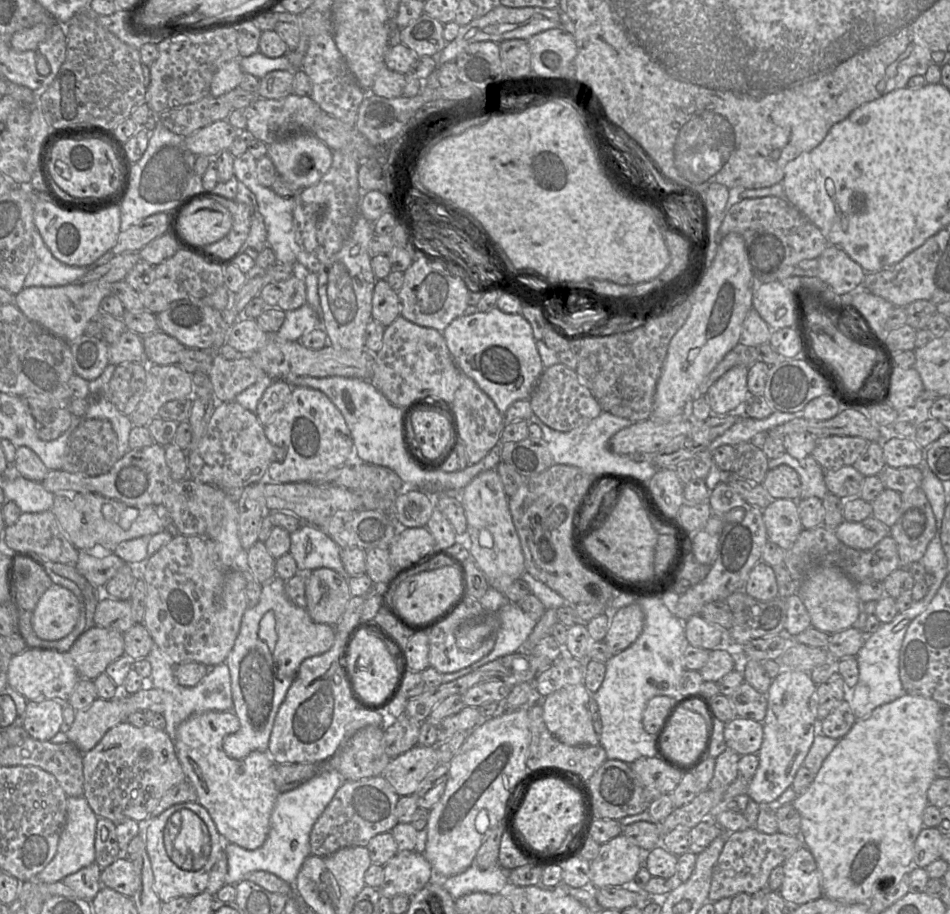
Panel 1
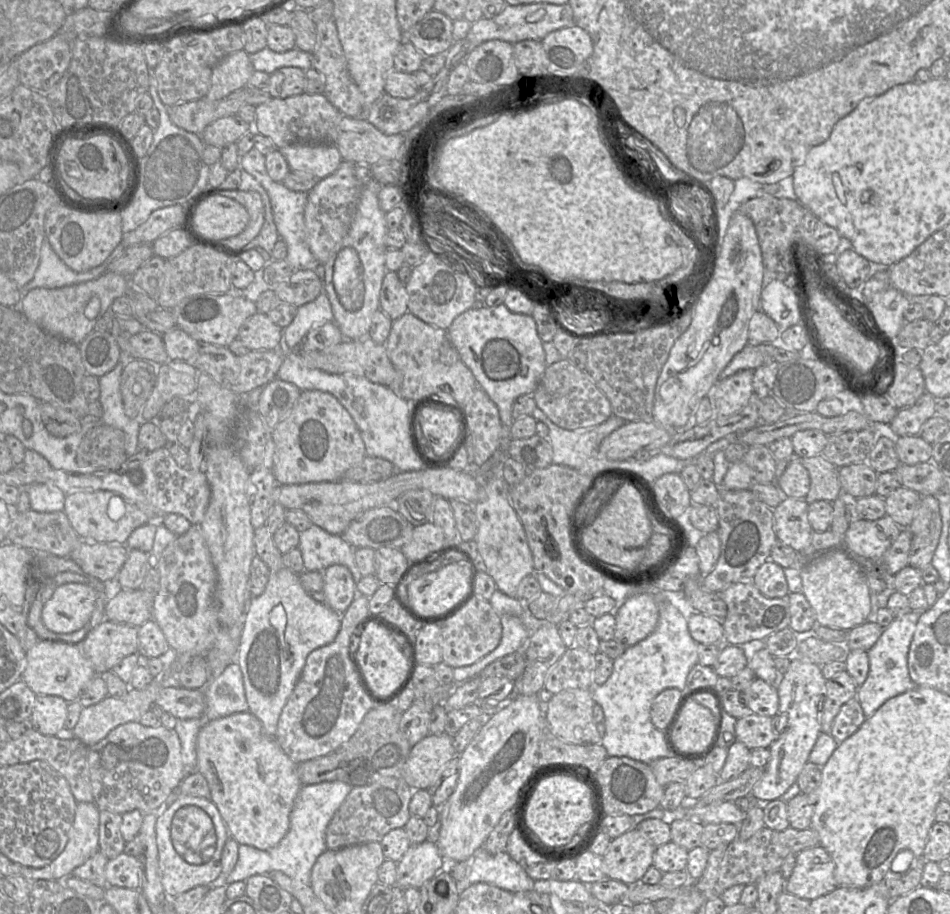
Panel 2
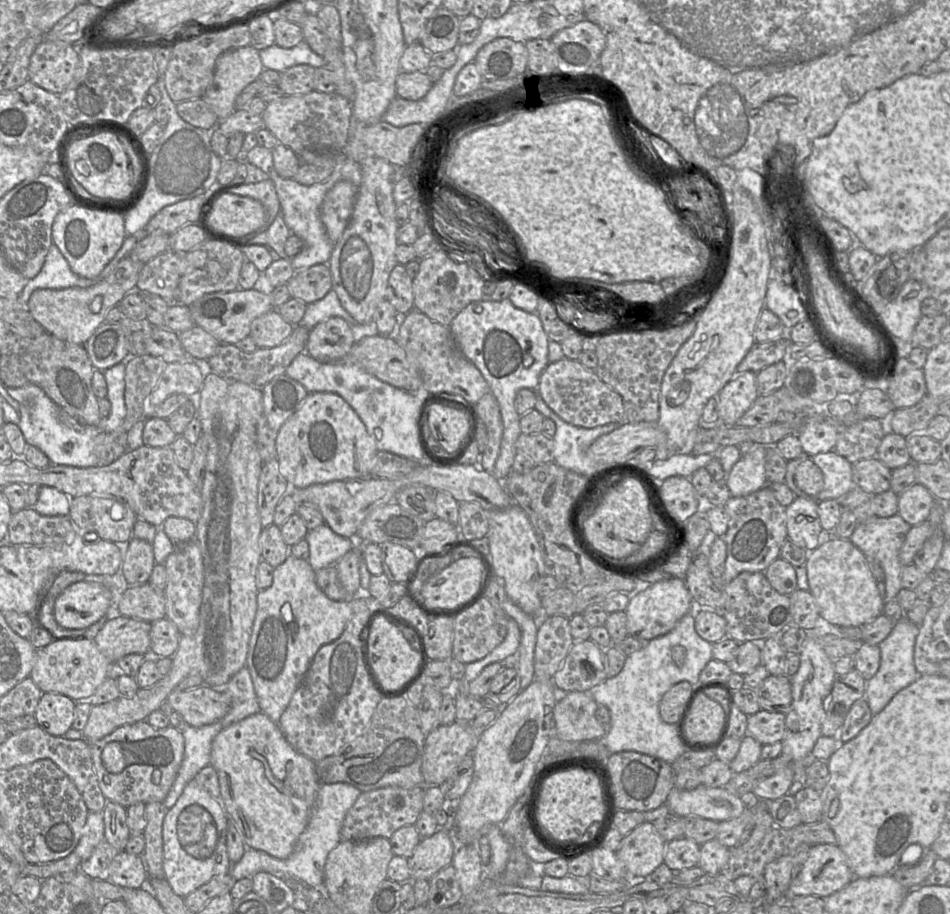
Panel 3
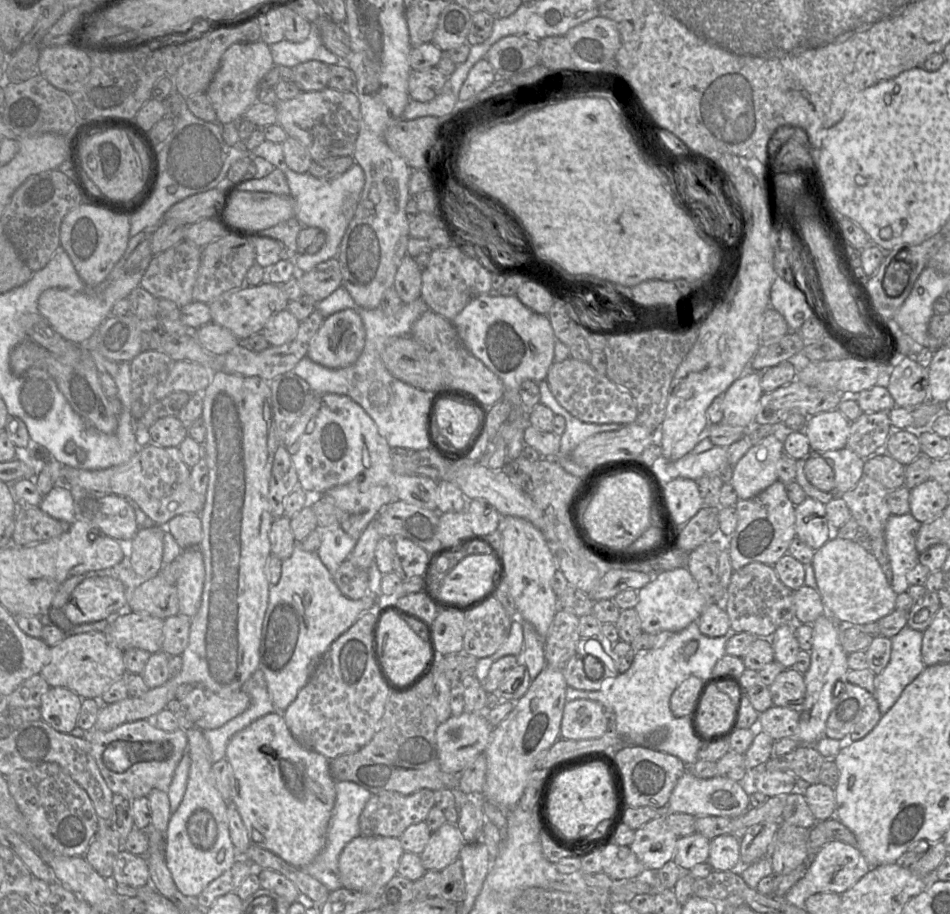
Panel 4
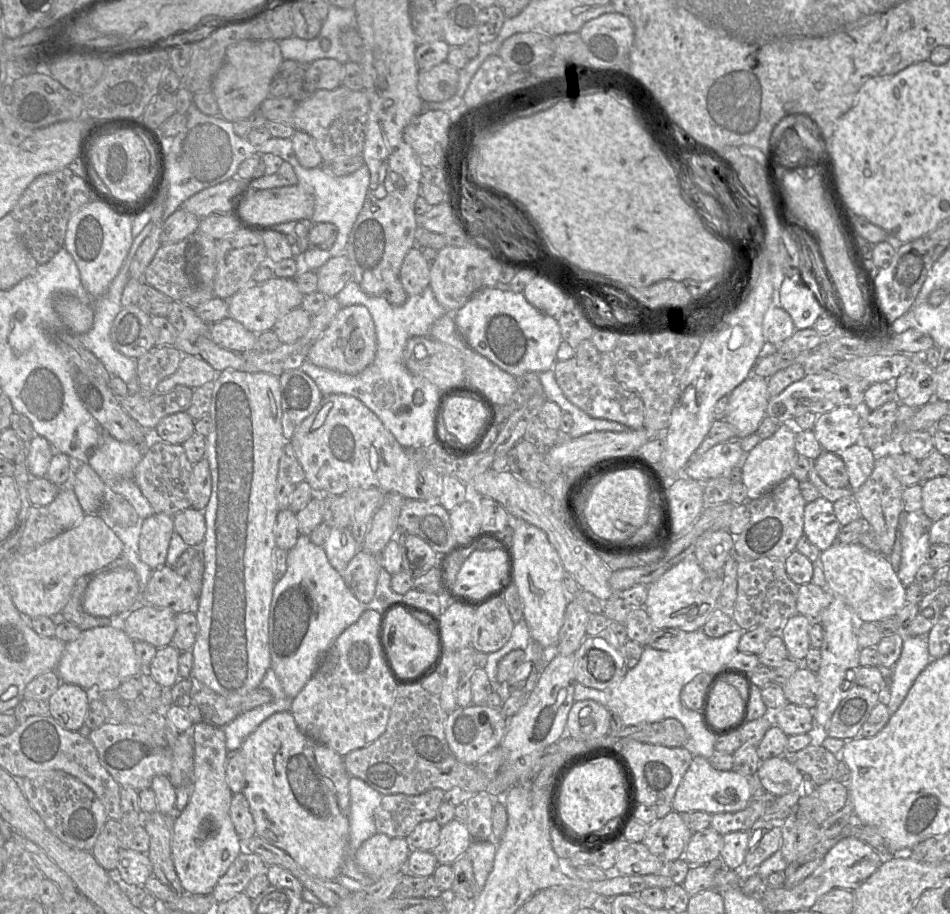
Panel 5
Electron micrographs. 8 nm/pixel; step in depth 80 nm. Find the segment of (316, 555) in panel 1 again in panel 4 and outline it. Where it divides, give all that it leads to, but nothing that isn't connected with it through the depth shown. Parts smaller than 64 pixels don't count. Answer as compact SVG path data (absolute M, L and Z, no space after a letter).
M341 526L317 529L321 530L321 544L316 552L327 569L334 573L340 564L351 555L356 540L347 534Z

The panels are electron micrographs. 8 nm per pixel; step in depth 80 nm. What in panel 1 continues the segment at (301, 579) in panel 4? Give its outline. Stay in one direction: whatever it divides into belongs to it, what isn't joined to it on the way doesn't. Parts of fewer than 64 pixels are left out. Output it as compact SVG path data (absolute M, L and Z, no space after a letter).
M275 576L263 584L259 602L244 612L234 647L225 660L231 677L232 711L240 721L239 730L223 740L223 750L230 758L242 759L253 751L268 750L276 715L301 663L327 652L334 644L335 626L314 622L305 607L296 605L286 596L285 582Z

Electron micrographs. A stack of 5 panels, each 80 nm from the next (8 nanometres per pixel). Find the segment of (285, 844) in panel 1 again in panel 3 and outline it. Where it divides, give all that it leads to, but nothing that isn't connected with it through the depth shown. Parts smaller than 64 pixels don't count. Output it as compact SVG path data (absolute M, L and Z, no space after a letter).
M347 783L321 784L307 825L287 858L279 859L264 851L246 847L241 859L232 864L228 873L238 881L252 878L257 872L268 872L284 880L299 881L315 889L324 888L324 866L327 856L341 841L340 829L343 820L361 793L362 791Z

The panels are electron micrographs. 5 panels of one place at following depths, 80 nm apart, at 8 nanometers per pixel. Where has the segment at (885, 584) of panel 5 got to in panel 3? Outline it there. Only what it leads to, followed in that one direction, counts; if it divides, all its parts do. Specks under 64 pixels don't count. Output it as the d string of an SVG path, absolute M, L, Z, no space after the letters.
M825 537L816 549L810 551L805 567L809 591L812 593L819 607L821 624L840 627L862 627L864 624L875 620L883 614L885 601L872 576L868 560L863 552L849 539Z

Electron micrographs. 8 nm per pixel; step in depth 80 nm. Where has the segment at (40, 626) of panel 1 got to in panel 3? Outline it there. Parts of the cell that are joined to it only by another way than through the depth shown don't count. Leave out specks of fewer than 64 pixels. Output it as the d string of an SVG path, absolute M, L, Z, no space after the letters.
M81 581L67 587L55 600L54 618L66 629L85 629L108 611L111 592L98 582Z

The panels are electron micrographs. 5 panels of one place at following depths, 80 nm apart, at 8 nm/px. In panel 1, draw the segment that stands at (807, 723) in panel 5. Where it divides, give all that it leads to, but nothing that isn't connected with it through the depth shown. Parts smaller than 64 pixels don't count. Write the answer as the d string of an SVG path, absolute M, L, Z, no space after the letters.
M738 718L725 724L724 739L728 748L740 756L758 753L763 741L762 722Z

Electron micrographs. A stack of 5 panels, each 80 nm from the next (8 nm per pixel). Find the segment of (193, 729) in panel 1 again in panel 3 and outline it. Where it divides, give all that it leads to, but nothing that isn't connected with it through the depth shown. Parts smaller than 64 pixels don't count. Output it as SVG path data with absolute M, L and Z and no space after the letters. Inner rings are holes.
M259 712L229 725L216 735L212 742L209 765L216 770L218 776L220 801L229 820L234 822L242 834L246 847L264 851L279 859L287 858L307 825L321 786L316 774L315 762L295 751L286 741L279 726L266 714ZM253 752L267 760L274 778L282 783L282 788L274 787L268 780L264 763L255 759L252 756Z

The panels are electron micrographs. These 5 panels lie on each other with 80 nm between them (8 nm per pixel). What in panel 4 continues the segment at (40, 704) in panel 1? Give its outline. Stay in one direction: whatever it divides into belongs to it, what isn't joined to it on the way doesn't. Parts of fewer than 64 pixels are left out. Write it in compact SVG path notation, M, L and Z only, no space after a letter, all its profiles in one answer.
M51 687L42 697L41 719L61 733L70 733L76 725L82 698L65 687Z

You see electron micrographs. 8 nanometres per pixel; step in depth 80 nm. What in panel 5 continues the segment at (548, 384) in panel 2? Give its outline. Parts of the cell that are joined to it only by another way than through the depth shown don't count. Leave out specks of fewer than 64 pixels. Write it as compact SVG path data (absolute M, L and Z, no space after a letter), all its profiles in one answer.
M574 356L568 360L556 361L552 371L564 396L589 416L615 421L629 429L644 428L645 407L641 397L614 377L604 376L598 366L584 365Z

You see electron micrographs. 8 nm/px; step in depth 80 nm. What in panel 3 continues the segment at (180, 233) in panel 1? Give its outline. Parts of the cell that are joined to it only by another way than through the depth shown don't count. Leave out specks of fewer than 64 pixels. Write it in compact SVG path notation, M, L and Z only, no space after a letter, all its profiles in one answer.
M232 193L214 198L200 219L206 232L230 239L256 232L266 223L267 213L261 202Z

